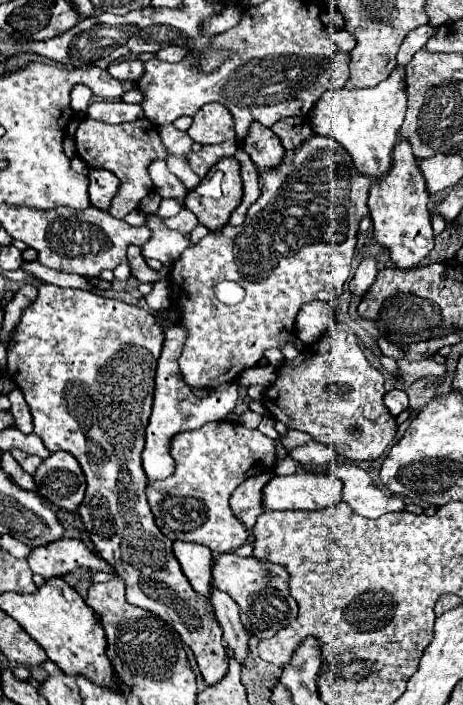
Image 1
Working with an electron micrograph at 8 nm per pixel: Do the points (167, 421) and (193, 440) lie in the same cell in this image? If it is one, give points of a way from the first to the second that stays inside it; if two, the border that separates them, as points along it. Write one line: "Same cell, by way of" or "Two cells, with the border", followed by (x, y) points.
Two cells, with the border (173, 474), (176, 469), (175, 460), (171, 455), (171, 441), (173, 437), (185, 431), (196, 431), (203, 427), (203, 425), (213, 421), (225, 420)

